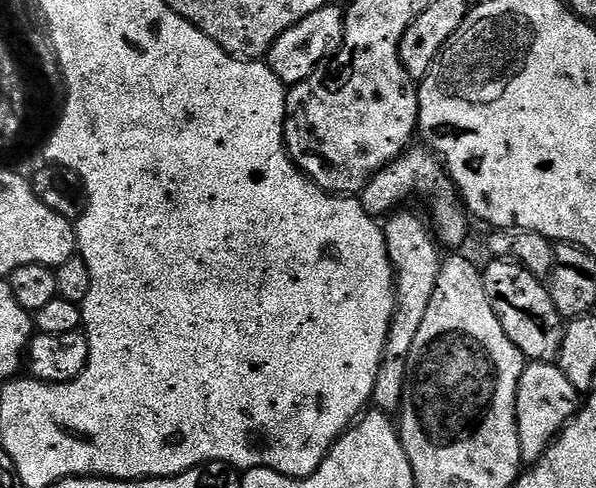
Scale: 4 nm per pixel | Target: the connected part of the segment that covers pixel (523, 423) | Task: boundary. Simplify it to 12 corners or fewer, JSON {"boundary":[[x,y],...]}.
{"boundary":[[526,363],[517,391],[522,461],[578,411],[556,363]]}

